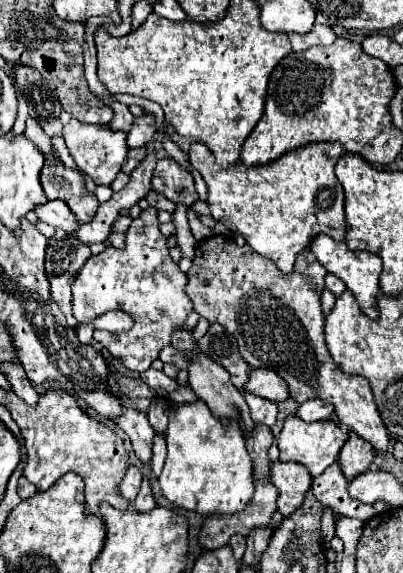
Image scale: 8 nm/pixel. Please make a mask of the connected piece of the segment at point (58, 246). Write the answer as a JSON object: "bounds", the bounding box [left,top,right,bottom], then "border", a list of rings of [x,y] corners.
{"bounds":[45,230,91,328],"border":[[[57,230],[51,248],[47,248],[45,272],[49,278],[51,300],[59,304],[71,328],[79,326],[79,322],[73,318],[71,312],[71,284],[89,256],[91,252],[87,244],[81,244],[79,240],[73,238],[73,234],[63,234],[61,230]]]}

